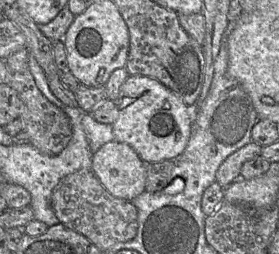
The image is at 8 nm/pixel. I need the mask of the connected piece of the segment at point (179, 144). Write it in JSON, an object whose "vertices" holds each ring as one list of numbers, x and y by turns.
{"vertices":[[129,74,114,102,117,107,117,116,112,124,114,140,130,145,145,163,174,161,184,151,191,135,190,106,160,81,144,75]]}

